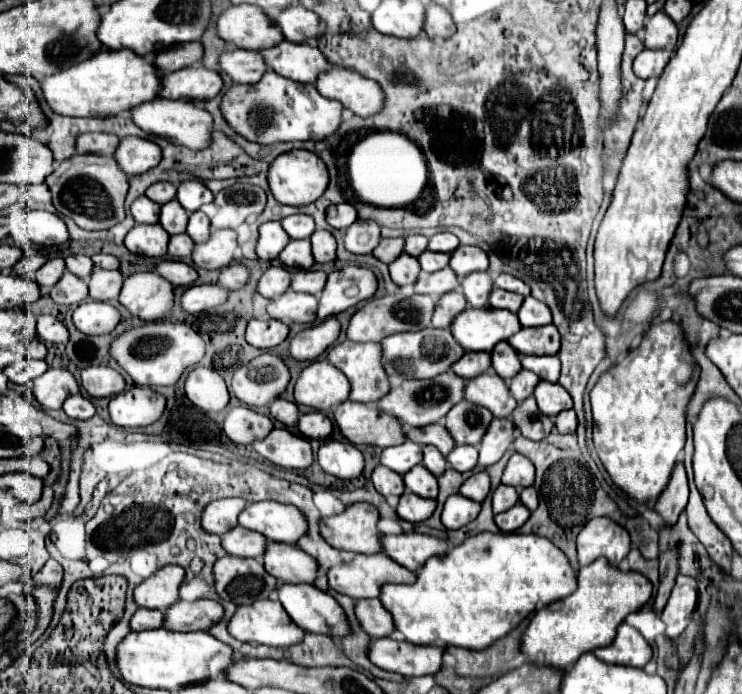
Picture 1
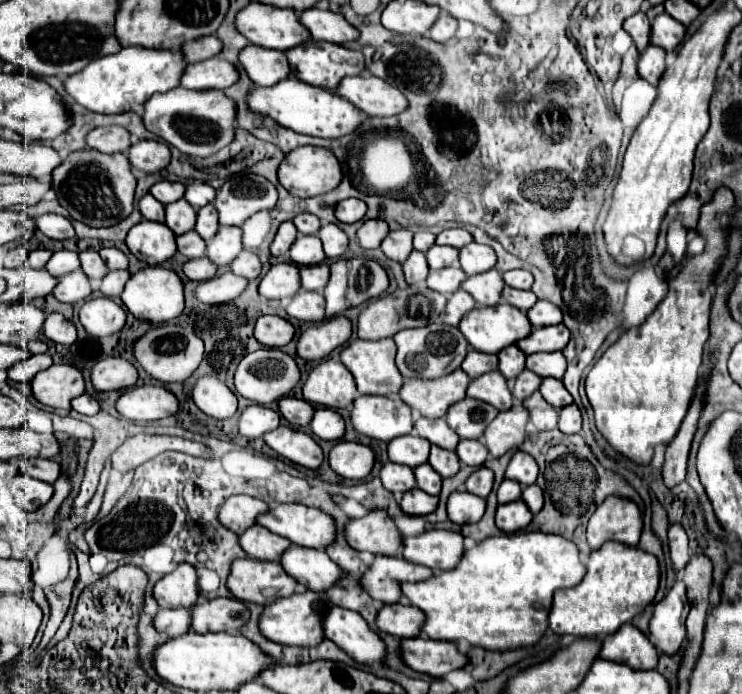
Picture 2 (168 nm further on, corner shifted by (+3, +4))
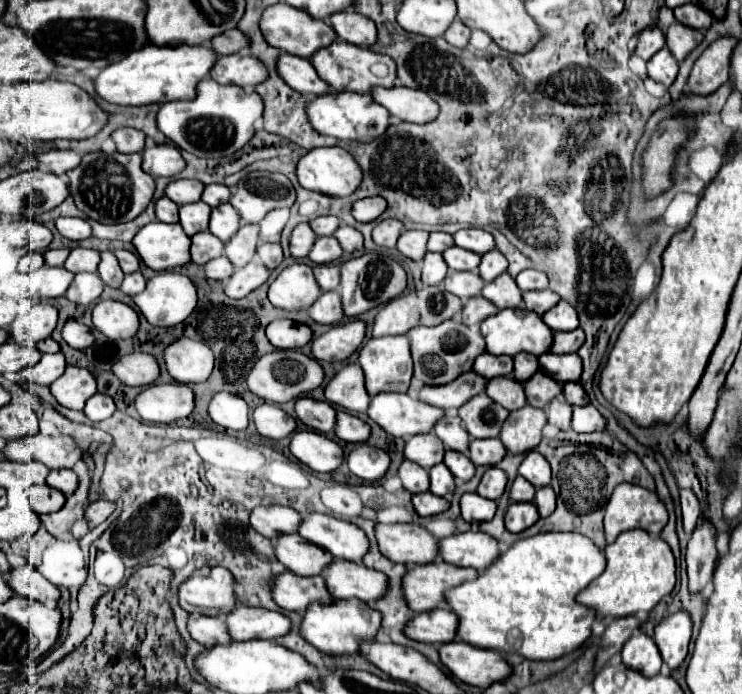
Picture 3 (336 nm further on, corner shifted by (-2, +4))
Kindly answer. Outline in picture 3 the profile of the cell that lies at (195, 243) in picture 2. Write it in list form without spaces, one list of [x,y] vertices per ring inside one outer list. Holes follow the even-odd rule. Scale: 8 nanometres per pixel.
[[[199,232],[191,236],[191,260],[195,264],[205,264],[223,254],[223,242],[211,232]]]

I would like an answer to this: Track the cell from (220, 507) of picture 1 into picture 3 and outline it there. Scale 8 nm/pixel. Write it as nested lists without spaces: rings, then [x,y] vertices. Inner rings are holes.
[[[277,504],[255,506],[249,516],[249,524],[253,526],[253,530],[271,540],[281,534],[297,532],[299,522],[301,522],[301,514],[297,514],[293,508],[277,506]]]

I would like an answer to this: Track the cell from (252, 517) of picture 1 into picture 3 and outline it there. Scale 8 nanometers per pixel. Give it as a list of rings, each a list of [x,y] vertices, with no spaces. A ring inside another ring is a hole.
[[[327,514],[305,516],[299,524],[297,534],[339,560],[361,562],[363,554],[369,548],[367,536],[359,526]]]

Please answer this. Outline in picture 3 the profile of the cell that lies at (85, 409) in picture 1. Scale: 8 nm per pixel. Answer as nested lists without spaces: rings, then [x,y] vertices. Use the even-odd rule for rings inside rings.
[[[95,394],[93,398],[87,400],[83,412],[87,414],[87,418],[91,422],[101,422],[101,420],[109,418],[115,412],[115,402],[105,394]]]

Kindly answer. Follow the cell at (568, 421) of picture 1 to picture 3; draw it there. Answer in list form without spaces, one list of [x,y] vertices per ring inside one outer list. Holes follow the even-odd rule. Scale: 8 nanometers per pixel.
[[[587,404],[583,408],[581,406],[575,406],[573,408],[571,428],[575,432],[597,432],[597,430],[603,430],[605,428],[605,418],[591,404]]]

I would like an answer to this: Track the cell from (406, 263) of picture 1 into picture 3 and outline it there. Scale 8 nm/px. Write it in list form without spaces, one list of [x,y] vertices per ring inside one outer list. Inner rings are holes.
[[[427,252],[421,262],[421,280],[423,284],[439,284],[447,274],[447,264],[441,254]]]

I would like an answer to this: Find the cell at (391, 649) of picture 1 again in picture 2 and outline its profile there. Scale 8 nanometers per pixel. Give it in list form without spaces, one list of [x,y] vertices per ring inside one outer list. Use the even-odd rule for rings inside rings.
[[[408,638],[402,642],[402,658],[416,672],[442,678],[448,672],[468,666],[468,656],[458,652],[454,642],[434,642],[430,638]]]

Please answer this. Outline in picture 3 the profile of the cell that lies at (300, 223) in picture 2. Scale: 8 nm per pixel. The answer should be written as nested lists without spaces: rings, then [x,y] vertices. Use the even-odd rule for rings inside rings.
[[[319,216],[315,220],[309,222],[311,230],[317,234],[317,236],[331,236],[337,228],[339,228],[341,220],[335,218],[335,216]]]

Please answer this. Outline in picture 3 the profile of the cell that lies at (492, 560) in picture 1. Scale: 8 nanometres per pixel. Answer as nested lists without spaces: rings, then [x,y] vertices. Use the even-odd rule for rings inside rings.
[[[545,532],[545,534],[537,534],[537,536],[531,536],[531,538],[523,538],[523,540],[515,542],[515,544],[511,544],[505,552],[501,552],[501,554],[493,560],[491,566],[487,566],[485,570],[481,570],[475,580],[467,580],[467,582],[463,582],[463,584],[459,584],[459,586],[447,590],[447,592],[445,592],[445,604],[459,616],[459,626],[457,626],[457,638],[459,638],[459,640],[463,640],[463,642],[467,642],[467,644],[471,644],[471,646],[489,648],[489,650],[499,650],[499,652],[503,652],[503,654],[523,654],[525,658],[531,658],[531,660],[553,660],[553,658],[559,658],[559,656],[563,656],[563,654],[573,652],[575,648],[579,648],[579,646],[589,638],[589,634],[591,634],[589,628],[591,628],[591,624],[597,620],[597,616],[595,616],[595,612],[591,612],[591,610],[579,606],[579,604],[575,602],[575,596],[577,596],[577,592],[583,590],[593,578],[597,578],[603,570],[605,570],[605,556],[603,556],[603,552],[601,552],[599,548],[595,548],[595,544],[593,544],[589,538],[585,538],[583,534],[575,534],[575,532],[565,532],[565,534]],[[513,630],[519,632],[519,638],[515,638],[515,640],[511,638]]]

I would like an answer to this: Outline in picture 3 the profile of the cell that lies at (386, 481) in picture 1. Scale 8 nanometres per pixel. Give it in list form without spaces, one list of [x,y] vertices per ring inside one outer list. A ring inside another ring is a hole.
[[[405,460],[399,468],[399,478],[403,482],[403,488],[411,494],[429,490],[429,472],[425,468],[421,468],[419,464],[415,464],[415,462]]]

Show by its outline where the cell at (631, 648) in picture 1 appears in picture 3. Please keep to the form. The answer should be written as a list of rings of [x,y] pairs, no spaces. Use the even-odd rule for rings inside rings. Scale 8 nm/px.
[[[635,632],[621,650],[623,664],[631,666],[631,670],[637,670],[645,676],[655,676],[661,670],[661,654],[657,650],[657,644],[653,638],[649,638],[643,632]]]

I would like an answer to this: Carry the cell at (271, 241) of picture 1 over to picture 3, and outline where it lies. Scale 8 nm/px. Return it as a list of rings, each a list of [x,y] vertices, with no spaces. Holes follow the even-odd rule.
[[[297,224],[289,238],[289,252],[295,258],[305,258],[315,242],[315,234],[311,232],[309,224]]]

